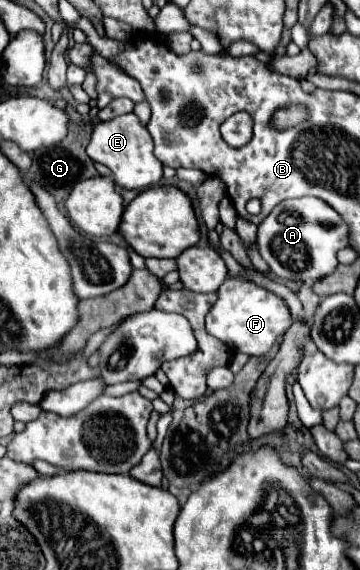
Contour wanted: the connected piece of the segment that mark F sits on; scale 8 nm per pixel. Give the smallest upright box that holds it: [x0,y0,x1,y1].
[206,278,292,356]

